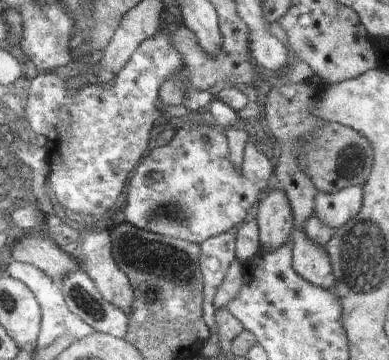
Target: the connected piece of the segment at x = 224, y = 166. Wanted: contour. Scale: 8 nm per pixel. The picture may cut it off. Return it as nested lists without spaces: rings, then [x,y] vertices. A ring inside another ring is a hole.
[[[193,125],[190,129],[176,130],[173,139],[168,144],[155,147],[148,156],[140,160],[134,176],[130,178],[130,183],[124,191],[122,199],[126,200],[124,218],[136,228],[196,244],[217,234],[226,233],[236,224],[242,224],[253,211],[258,194],[266,190],[268,180],[274,170],[270,159],[250,139],[244,146],[240,168],[236,169],[228,155],[225,132],[220,132],[214,126]],[[205,136],[210,139],[211,145],[207,146],[204,142]]]

